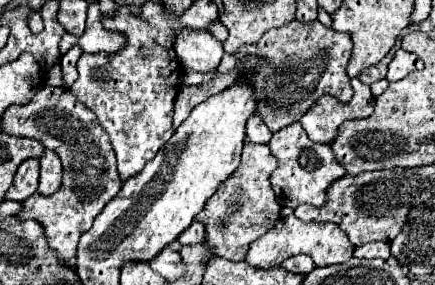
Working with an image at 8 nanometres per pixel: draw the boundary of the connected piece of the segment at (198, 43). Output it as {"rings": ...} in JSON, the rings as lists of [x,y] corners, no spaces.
{"rings":[[[209,32],[185,34],[185,38],[177,42],[177,56],[181,58],[181,64],[195,72],[215,70],[223,54],[223,44]]]}

